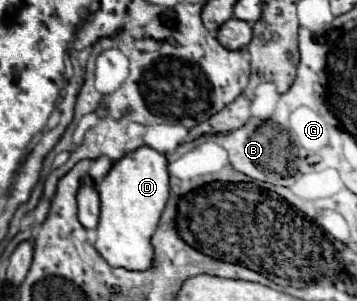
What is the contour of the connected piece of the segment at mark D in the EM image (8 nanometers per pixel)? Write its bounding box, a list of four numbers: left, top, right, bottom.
[96,147,168,269]

